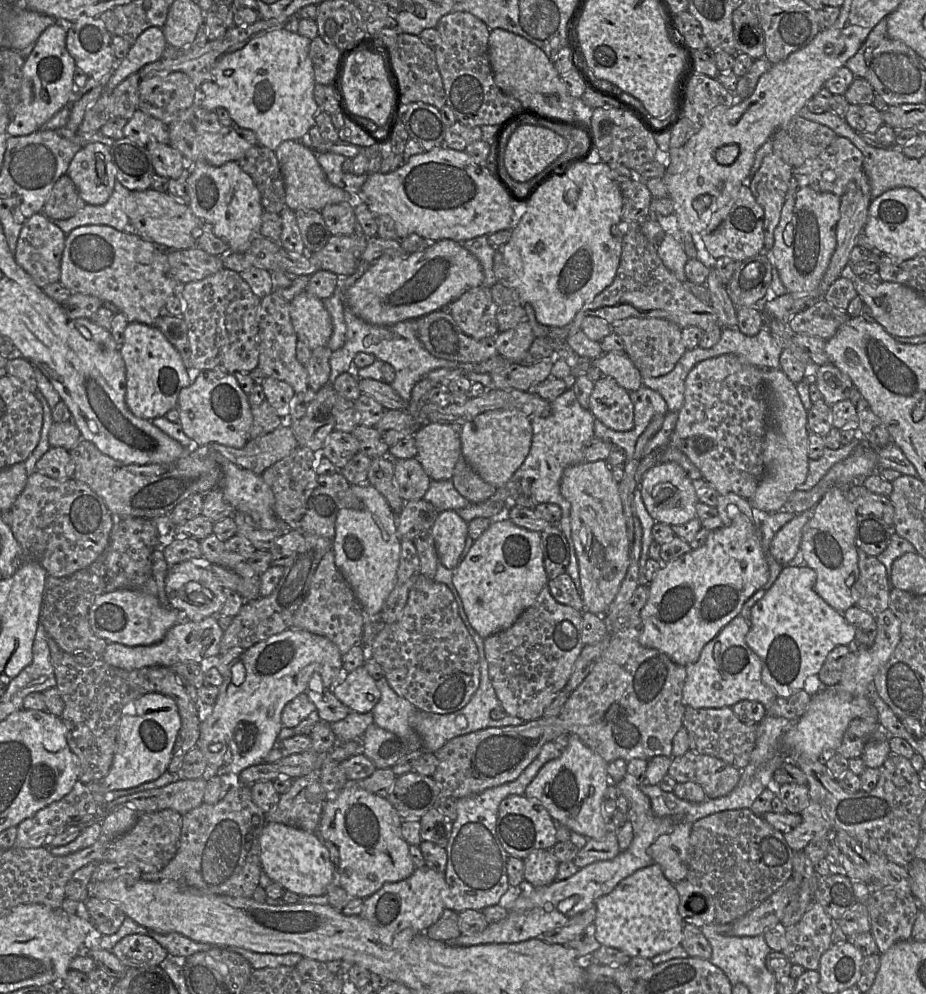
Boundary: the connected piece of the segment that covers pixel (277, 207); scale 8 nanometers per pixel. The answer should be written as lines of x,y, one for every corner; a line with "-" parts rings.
258,144
248,150
237,163
256,184
263,209
279,214
286,206
285,184
275,152

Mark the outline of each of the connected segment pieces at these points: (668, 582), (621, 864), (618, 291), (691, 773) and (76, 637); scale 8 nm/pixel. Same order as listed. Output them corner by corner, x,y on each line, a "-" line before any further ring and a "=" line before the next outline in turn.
746,516
712,531
707,542
661,566
649,583
649,595
640,618
639,642
657,649
682,666
695,663
703,647
734,617
769,578
761,546
759,523
=
629,775
615,784
617,791
625,796
629,803
629,819
633,828
633,839
630,846
611,860
598,861
580,868
573,876
554,881
551,884
533,887
527,881
518,886
526,892
514,901
506,918
497,923
489,924
482,932
472,935
460,934
449,944
467,947
479,944
518,943
536,938
553,929
566,926
570,921
585,910
593,907
596,900
610,893
623,879
637,870
654,863
648,854
648,848
661,835
668,834
676,827
678,817
657,817
654,815
650,799
639,788
639,781
=
621,220
617,225
613,227
613,234
616,237
619,237
622,243
621,259
613,282
601,293
599,293
590,303
586,304
575,315
569,324
563,327
550,327
549,333
546,337
535,337
533,343
526,353
525,358
523,358
522,362
517,363
533,364
544,357
552,355
553,352
556,352
560,344
565,344
568,336
580,330
582,320
585,316
588,315
601,317
605,319
610,325
618,320
626,319
629,317
666,319
675,323
681,329
689,326
697,326
702,330
707,330
709,327
718,324
718,318
714,308
695,296
686,287
684,282
679,281
674,276
674,274
664,265
658,256
657,246
651,243
644,235
640,223
=
689,749
682,756
671,756
668,774
677,783
698,784
707,798
719,798
730,794
736,788
741,770
721,759
=
88,570
60,578
63,578
61,584
44,593
40,622
48,636
52,637
63,651
73,654
76,650
83,649
101,658
109,642
92,631
89,611
95,599
107,592
107,579

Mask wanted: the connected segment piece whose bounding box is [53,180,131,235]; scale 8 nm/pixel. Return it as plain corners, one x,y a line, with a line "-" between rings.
116,180
113,192
105,204
86,204
73,217
53,221
66,235
86,225
107,225
121,232
130,232
131,226
126,214
126,198
130,193

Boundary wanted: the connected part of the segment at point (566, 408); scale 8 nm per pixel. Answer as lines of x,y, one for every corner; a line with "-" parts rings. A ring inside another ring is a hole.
570,388
550,403
551,414
549,416
536,416
530,419
533,429
530,451
509,481
528,479
531,484
532,497
537,504
551,503
560,507
562,517
557,527
564,534
569,547
573,547
570,504
561,494
560,483
565,468
585,462
584,451
595,437
594,416
580,405
574,391

